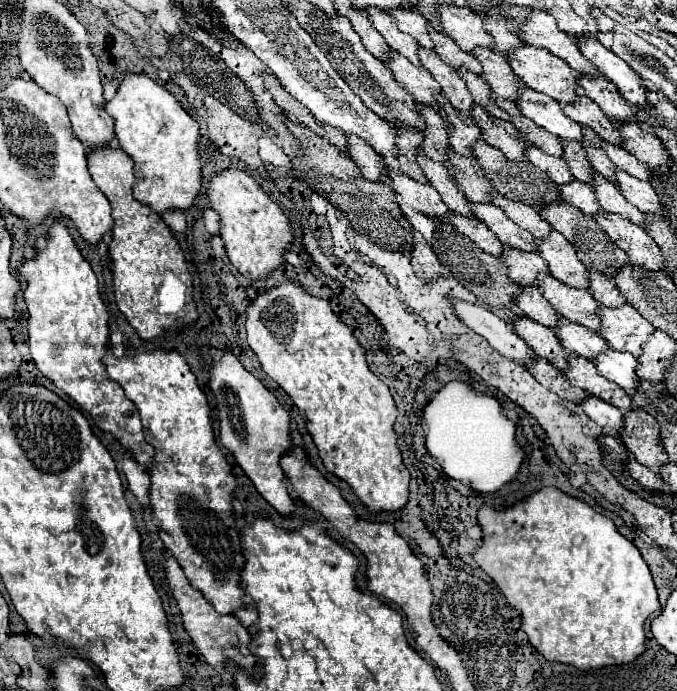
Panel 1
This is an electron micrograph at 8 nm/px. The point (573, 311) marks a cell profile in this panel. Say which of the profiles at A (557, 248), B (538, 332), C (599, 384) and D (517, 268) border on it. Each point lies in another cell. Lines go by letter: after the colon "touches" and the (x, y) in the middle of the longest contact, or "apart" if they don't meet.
A: touches (567, 284)
B: apart
C: apart
D: touches (540, 274)

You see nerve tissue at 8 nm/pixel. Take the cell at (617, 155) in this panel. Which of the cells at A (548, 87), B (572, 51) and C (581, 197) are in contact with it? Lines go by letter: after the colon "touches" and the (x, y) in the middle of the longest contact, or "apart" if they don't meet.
A: apart
B: apart
C: apart

